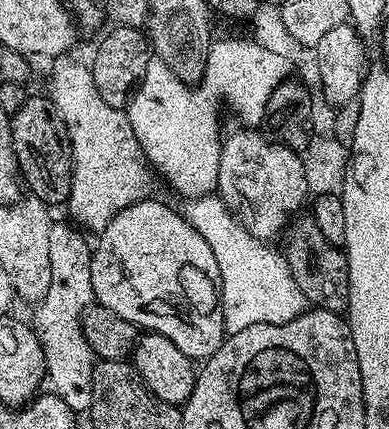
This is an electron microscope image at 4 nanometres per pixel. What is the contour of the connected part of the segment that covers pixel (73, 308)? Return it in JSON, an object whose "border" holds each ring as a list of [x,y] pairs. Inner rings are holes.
{"border":[[[53,222],[48,233],[50,273],[51,283],[48,291],[34,306],[30,325],[42,345],[45,361],[45,370],[48,383],[52,385],[51,390],[66,401],[73,409],[73,412],[87,412],[92,406],[92,368],[94,366],[94,356],[89,348],[89,343],[85,341],[84,331],[81,329],[81,318],[84,316],[86,308],[95,302],[93,293],[92,277],[92,247],[84,239],[84,234],[73,224]]]}

